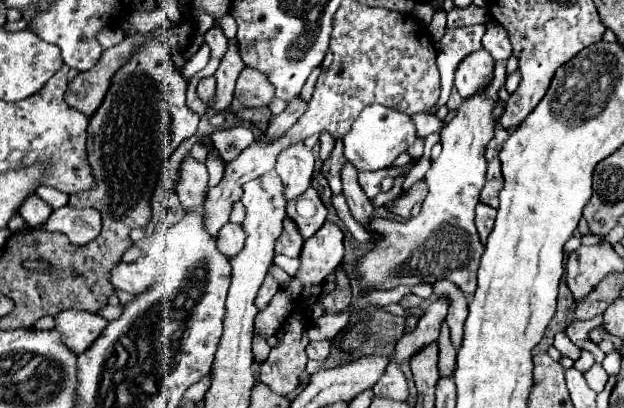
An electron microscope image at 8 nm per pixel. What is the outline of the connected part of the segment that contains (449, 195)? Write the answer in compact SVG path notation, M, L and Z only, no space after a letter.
M474 95L472 99L466 99L458 107L458 115L442 131L442 143L438 141L432 147L432 159L436 159L436 155L440 157L432 161L432 167L424 177L424 181L428 183L428 195L424 199L420 215L408 221L376 217L370 219L369 229L382 233L384 241L358 261L358 273L366 287L392 289L398 285L418 285L448 279L456 283L466 295L474 295L478 287L476 271L480 265L480 255L484 253L484 245L474 225L474 209L480 201L480 191L484 187L484 149L492 139L494 121L502 117L502 111L502 99L498 99L496 107L494 101L484 99L484 95Z

